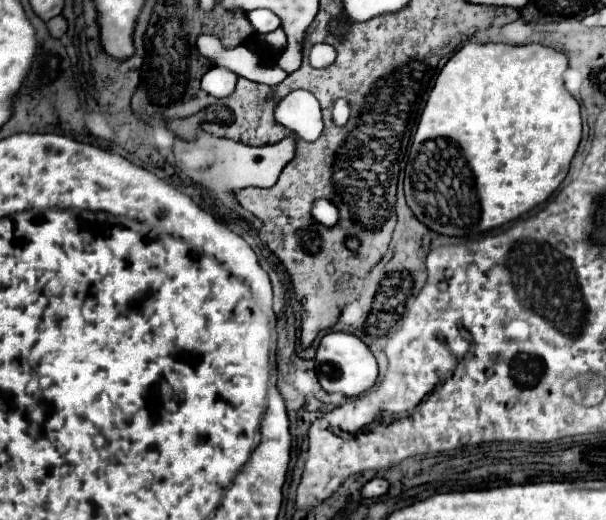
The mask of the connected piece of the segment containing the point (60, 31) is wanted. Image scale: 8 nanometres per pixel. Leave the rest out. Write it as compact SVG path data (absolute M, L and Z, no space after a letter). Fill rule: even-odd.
M55 16L55 18L51 18L51 20L47 22L47 28L49 28L49 34L51 34L53 38L61 38L61 36L67 32L67 22L65 22L63 16Z

